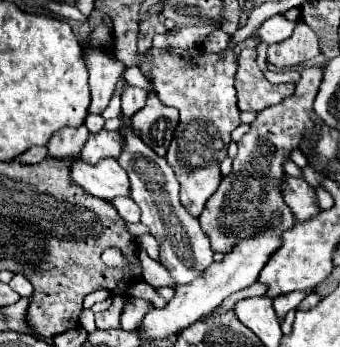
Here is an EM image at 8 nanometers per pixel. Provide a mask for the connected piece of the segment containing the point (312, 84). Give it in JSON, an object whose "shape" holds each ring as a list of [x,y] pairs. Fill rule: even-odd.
{"shape":[[[309,67],[301,73],[301,79],[295,87],[295,93],[285,101],[263,109],[257,119],[251,123],[251,131],[243,135],[239,141],[239,153],[233,159],[233,171],[223,177],[217,193],[205,203],[203,213],[199,215],[201,229],[211,239],[211,249],[219,253],[229,253],[231,247],[263,229],[275,211],[281,211],[281,227],[283,231],[295,225],[291,209],[285,205],[279,183],[283,179],[283,161],[289,159],[289,151],[297,149],[301,133],[311,127],[309,113],[313,111],[313,101],[323,77],[321,67]]]}

